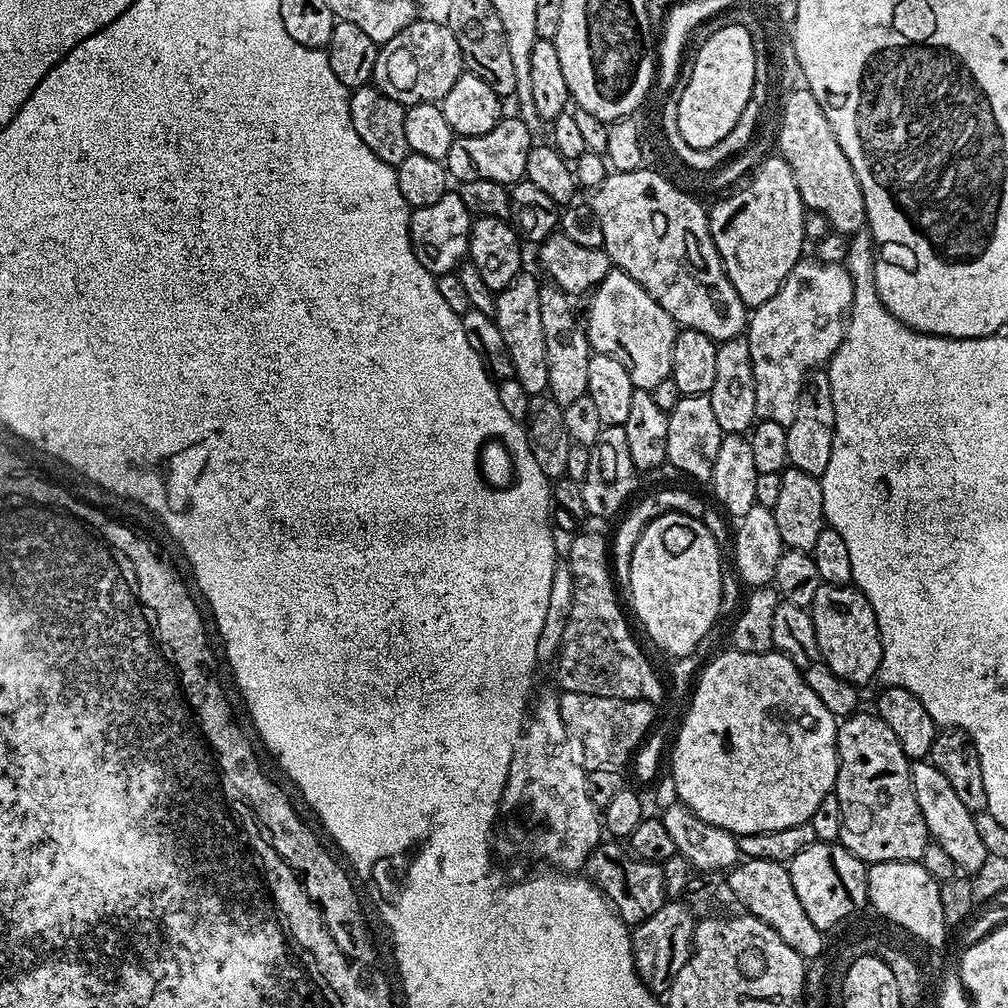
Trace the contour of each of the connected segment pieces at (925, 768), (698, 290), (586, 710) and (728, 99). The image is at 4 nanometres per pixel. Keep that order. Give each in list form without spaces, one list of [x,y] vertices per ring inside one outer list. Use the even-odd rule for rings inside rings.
[[[927,759],[915,761],[911,769],[914,798],[918,798],[918,810],[922,810],[922,818],[926,818],[926,830],[931,843],[942,846],[942,850],[946,850],[946,854],[954,858],[961,873],[973,874],[972,872],[982,871],[984,863],[989,863],[990,857],[978,834],[974,813],[966,810],[949,780],[942,775],[942,770],[935,768]]]
[[[634,170],[609,173],[602,184],[595,186],[591,195],[593,196],[590,199],[590,205],[593,213],[597,216],[599,225],[602,226],[604,253],[612,259],[615,267],[622,269],[626,274],[630,274],[630,278],[634,278],[634,282],[638,282],[638,286],[642,286],[642,290],[646,290],[646,294],[650,294],[650,298],[654,298],[654,302],[658,302],[658,306],[662,306],[662,310],[666,310],[666,314],[670,314],[670,318],[677,326],[681,329],[689,328],[690,330],[698,330],[702,334],[709,336],[711,340],[717,342],[741,335],[747,329],[750,309],[748,305],[742,302],[742,298],[738,298],[738,290],[734,290],[734,286],[722,266],[720,255],[714,246],[714,238],[710,234],[707,211],[701,207],[697,207],[697,203],[694,202],[694,199],[690,198],[689,194],[676,188],[672,180],[662,177],[656,171]],[[608,188],[612,188],[612,196],[604,197],[608,192]]]
[[[561,691],[559,698],[562,722],[572,733],[582,753],[582,763],[589,772],[594,770],[619,772],[627,769],[636,749],[649,735],[653,727],[652,719],[655,718],[657,711],[646,700],[619,700],[609,696],[566,691]]]
[[[723,25],[706,38],[699,42],[696,57],[692,60],[692,69],[688,72],[688,81],[680,92],[680,101],[674,104],[674,115],[676,118],[676,129],[682,134],[682,138],[690,146],[705,148],[714,146],[714,142],[722,142],[730,130],[734,130],[734,122],[742,118],[742,110],[752,100],[755,78],[755,48],[751,41],[750,33],[742,25]]]

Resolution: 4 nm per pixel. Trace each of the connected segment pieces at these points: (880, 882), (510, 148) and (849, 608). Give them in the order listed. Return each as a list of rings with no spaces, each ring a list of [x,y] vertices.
[[[899,860],[898,862],[878,862],[867,865],[868,869],[868,904],[877,917],[892,916],[904,927],[911,928],[924,936],[924,940],[938,944],[946,924],[942,912],[942,894],[940,881],[933,878],[919,862]]]
[[[512,114],[501,118],[498,126],[486,134],[456,136],[450,142],[450,154],[446,161],[449,177],[456,182],[486,178],[486,182],[498,182],[505,186],[516,184],[525,179],[526,158],[534,147],[532,132],[533,129],[525,120]]]
[[[821,583],[810,611],[814,635],[818,637],[820,660],[830,666],[838,678],[851,684],[863,686],[867,680],[875,681],[882,662],[882,642],[868,599],[854,586]]]

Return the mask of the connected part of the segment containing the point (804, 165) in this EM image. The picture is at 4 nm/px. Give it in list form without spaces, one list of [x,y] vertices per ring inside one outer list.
[[[797,93],[793,99],[782,105],[779,118],[778,152],[790,166],[794,182],[798,182],[798,194],[805,209],[825,216],[829,229],[845,238],[852,238],[855,232],[863,233],[868,219],[862,186],[858,186],[858,178],[846,154],[842,154],[842,146],[838,146],[838,140],[830,130],[830,122],[826,122],[826,114],[822,114],[822,108],[818,106],[814,94]]]

